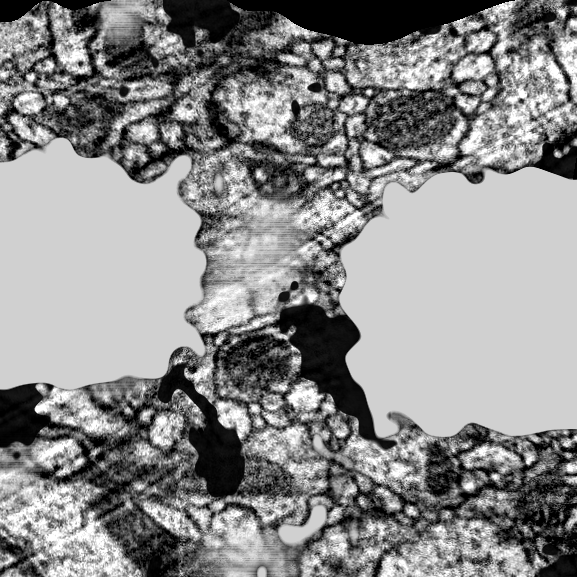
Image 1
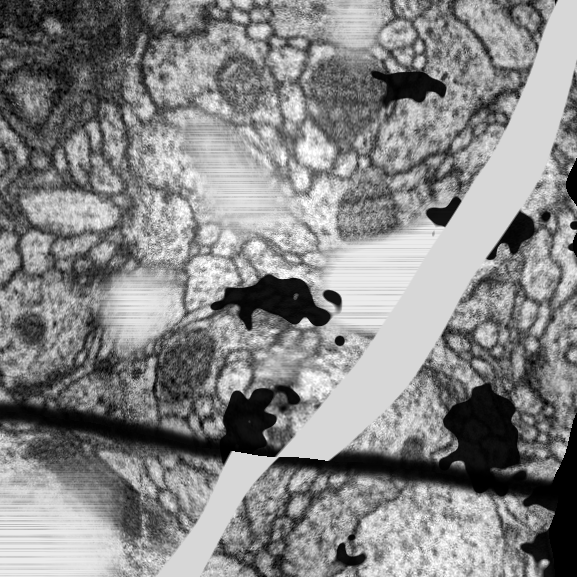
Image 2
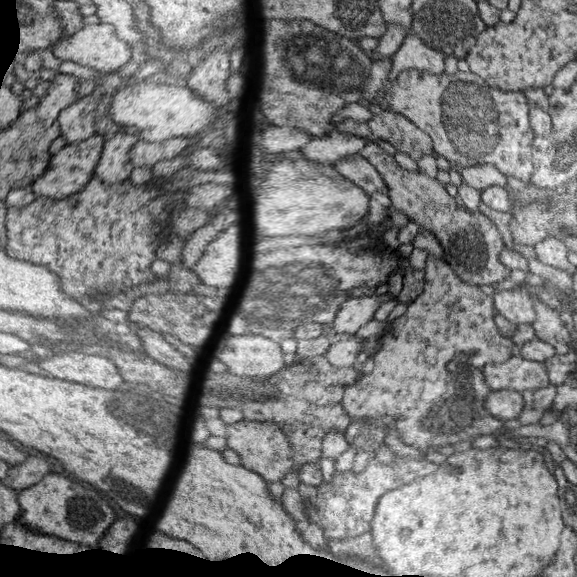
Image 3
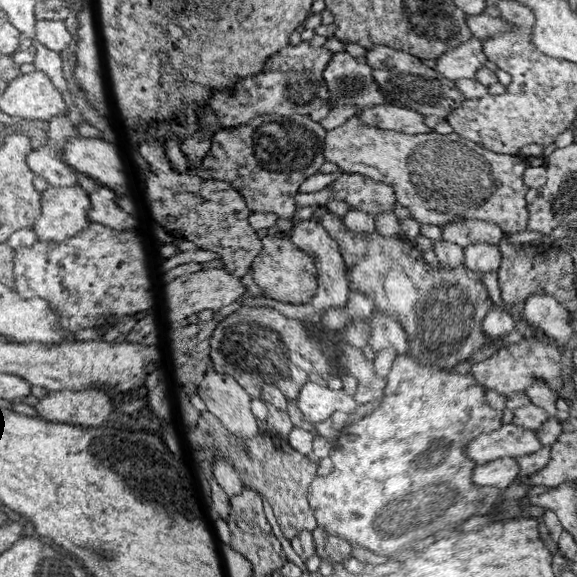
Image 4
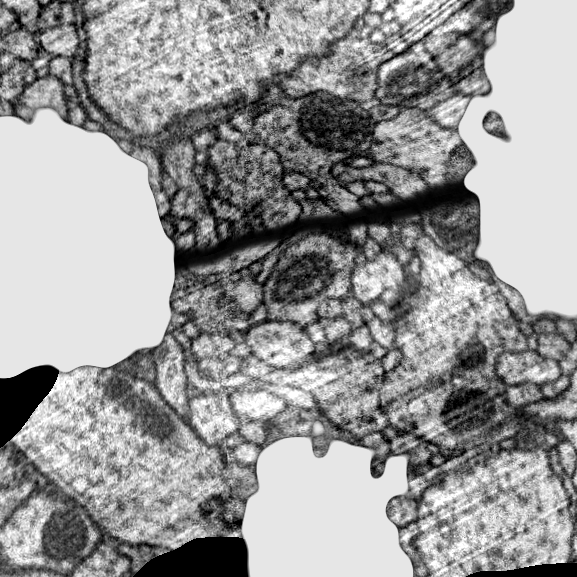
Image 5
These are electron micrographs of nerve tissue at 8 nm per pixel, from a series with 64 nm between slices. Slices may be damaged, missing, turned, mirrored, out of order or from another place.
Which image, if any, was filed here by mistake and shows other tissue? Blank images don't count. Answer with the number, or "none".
none

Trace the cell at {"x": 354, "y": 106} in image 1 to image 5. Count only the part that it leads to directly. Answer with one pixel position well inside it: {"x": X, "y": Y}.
{"x": 407, "y": 80}

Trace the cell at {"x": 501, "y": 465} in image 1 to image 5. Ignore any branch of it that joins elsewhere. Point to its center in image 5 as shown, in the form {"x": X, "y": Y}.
{"x": 519, "y": 368}

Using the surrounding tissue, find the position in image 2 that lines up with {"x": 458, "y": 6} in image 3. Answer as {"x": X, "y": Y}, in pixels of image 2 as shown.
{"x": 362, "y": 70}

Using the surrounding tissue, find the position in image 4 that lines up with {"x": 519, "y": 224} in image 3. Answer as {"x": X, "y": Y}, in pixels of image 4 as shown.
{"x": 507, "y": 279}

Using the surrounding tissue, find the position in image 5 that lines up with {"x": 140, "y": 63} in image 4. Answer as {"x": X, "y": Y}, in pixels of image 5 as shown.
{"x": 202, "y": 33}

